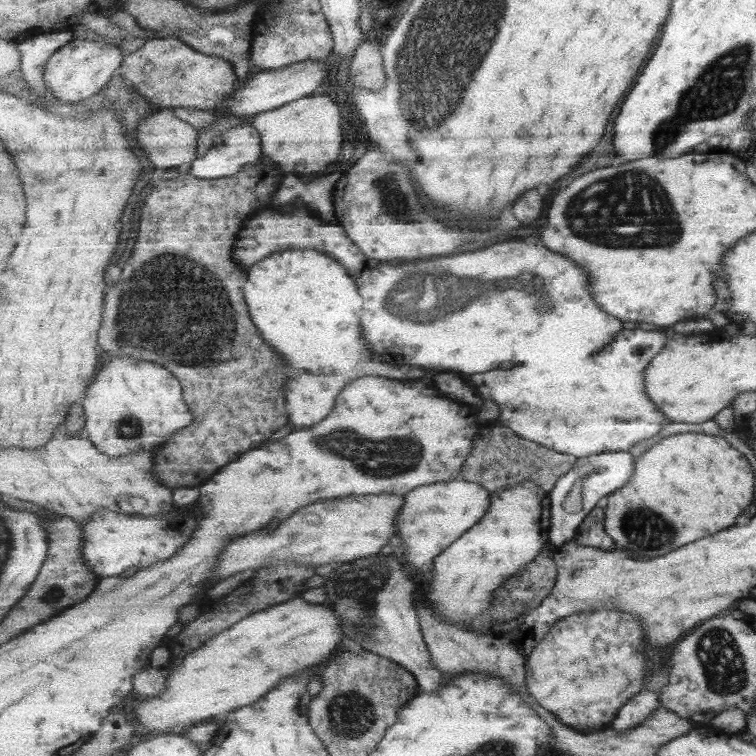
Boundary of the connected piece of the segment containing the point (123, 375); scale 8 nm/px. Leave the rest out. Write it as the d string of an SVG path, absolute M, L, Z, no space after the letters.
M127 356L108 358L82 403L88 436L107 456L123 456L137 450L155 452L155 448L161 448L175 432L191 426L195 420L183 400L183 387L174 372L150 360Z

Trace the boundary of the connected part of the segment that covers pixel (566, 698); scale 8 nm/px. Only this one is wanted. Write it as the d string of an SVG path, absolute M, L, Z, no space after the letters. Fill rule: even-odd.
M601 610L601 612L581 612L573 616L567 617L567 620L563 619L551 628L547 638L539 642L537 646L534 647L533 652L526 658L526 687L528 691L535 698L536 702L541 704L543 708L551 710L561 722L571 726L572 728L578 729L579 732L597 733L607 729L607 726L615 720L617 712L633 698L637 696L641 690L643 690L643 648L645 648L645 636L643 636L643 626L639 622L637 616L633 614L625 614L625 612L617 612L617 610Z

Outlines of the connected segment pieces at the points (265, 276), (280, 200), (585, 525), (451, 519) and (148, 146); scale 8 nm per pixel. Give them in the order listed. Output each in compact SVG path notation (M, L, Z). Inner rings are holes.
M295 248L261 260L248 272L247 286L251 286L245 291L247 304L251 304L251 318L259 324L267 342L295 370L286 384L286 398L290 424L297 428L315 426L325 420L333 412L337 396L355 378L373 374L415 380L427 374L419 366L393 366L373 358L359 326L364 300L355 278L337 260L317 250Z
M333 172L323 178L301 180L295 174L283 174L283 188L275 192L275 200L271 204L291 204L295 200L303 200L305 206L315 215L326 221L335 222L335 202L333 190L343 172Z
M594 507L581 523L574 540L577 540L579 544L603 550L618 548L616 542L606 531L605 508Z
M465 479L426 484L406 494L396 525L398 536L405 544L405 562L427 574L424 577L427 580L418 579L422 592L429 588L435 558L486 516L491 508L491 495L481 484Z
M172 107L162 109L159 114L147 118L137 128L137 142L139 148L149 156L149 160L157 170L159 168L173 168L181 164L193 163L197 160L197 142L199 142L199 130L193 125L173 114Z

